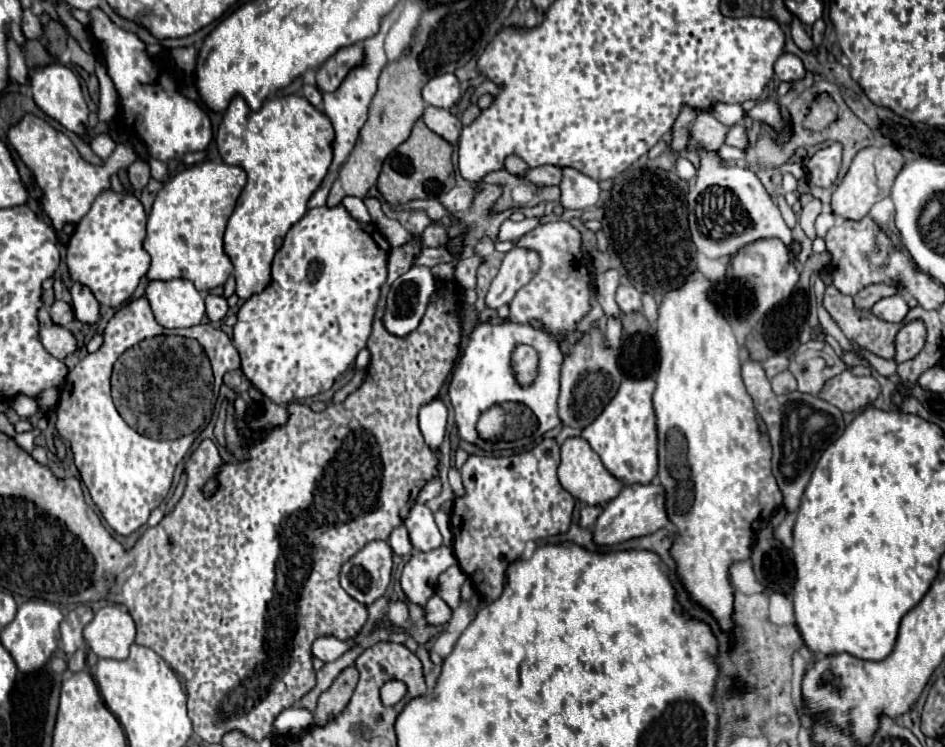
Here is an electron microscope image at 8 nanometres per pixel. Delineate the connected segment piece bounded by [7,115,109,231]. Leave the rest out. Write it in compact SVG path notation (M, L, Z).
M25 115L21 123L13 125L7 133L7 139L13 145L13 149L19 153L21 161L31 169L35 181L39 177L37 185L43 191L39 209L49 215L55 231L63 231L67 223L79 223L81 217L89 211L99 191L109 189L107 169L87 163L67 135L53 129L47 121L35 115Z

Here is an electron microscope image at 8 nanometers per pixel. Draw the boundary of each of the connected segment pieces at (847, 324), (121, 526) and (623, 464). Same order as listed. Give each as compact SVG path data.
M827 287L823 307L849 341L855 341L859 347L865 347L879 357L895 357L895 333L904 326L903 323L890 323L871 315L871 311L859 311L853 297L839 293L835 287Z
M145 297L131 301L127 307L119 309L113 319L107 323L103 331L103 345L99 351L81 359L65 377L63 387L59 387L59 403L57 403L57 433L69 441L75 465L79 475L85 483L93 503L119 535L129 537L139 527L143 527L153 509L157 509L169 495L175 467L183 461L193 441L204 430L206 424L201 426L193 435L183 436L175 440L155 440L131 431L119 413L111 395L111 375L115 359L127 347L139 343L139 339L148 339L157 335L179 335L187 338L199 339L211 363L214 385L214 397L218 397L223 384L223 375L227 371L239 369L239 353L233 347L231 339L221 331L213 329L211 325L197 325L197 327L163 329L151 311L151 305Z
M652 378L623 381L605 411L581 431L581 437L601 457L605 469L625 485L647 485L657 475L657 429L651 405L653 391L655 381Z

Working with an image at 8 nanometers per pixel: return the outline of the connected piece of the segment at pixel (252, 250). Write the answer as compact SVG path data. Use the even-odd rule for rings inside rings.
M235 95L223 113L223 121L219 125L215 141L223 161L229 165L239 165L247 173L247 185L241 191L241 197L225 231L225 253L231 257L235 267L235 293L239 295L239 299L247 301L251 295L263 291L269 285L273 255L283 245L287 231L299 219L303 219L303 215L307 213L307 201L321 187L333 161L331 147L335 141L335 131L331 127L331 119L327 119L323 111L315 109L303 95L271 97L259 111L251 111L245 99L241 95Z

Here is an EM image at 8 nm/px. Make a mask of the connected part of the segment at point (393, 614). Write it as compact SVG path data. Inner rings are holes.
M393 601L389 605L389 611L387 611L387 617L397 625L397 627L403 627L409 619L409 607L405 601Z

